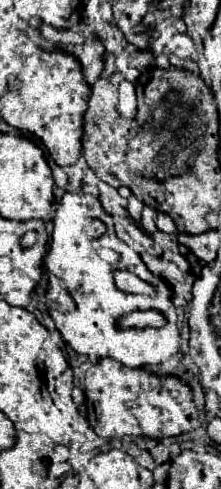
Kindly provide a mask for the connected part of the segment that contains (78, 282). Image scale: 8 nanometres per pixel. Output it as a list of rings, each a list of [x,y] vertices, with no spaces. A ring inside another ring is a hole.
[[[66,191],[62,201],[58,203],[52,219],[52,239],[46,255],[46,269],[54,275],[58,275],[64,281],[64,289],[68,291],[60,301],[54,301],[56,311],[62,307],[64,311],[64,325],[57,327],[56,333],[62,335],[64,343],[70,345],[78,355],[86,355],[90,359],[100,357],[112,357],[120,361],[126,367],[146,367],[146,365],[162,365],[166,359],[178,353],[180,333],[176,327],[176,307],[170,299],[170,287],[162,283],[158,277],[154,277],[140,257],[114,235],[114,221],[110,215],[106,215],[98,203],[96,197],[84,195],[78,191]],[[100,219],[106,225],[106,231],[100,239],[88,239],[82,235],[84,223]],[[96,249],[110,249],[116,259],[104,261]],[[116,269],[130,271],[138,279],[150,283],[156,287],[152,295],[150,309],[156,309],[166,315],[166,325],[160,329],[116,329],[116,319],[120,315],[140,311],[140,297],[120,291],[114,285],[112,273]]]

